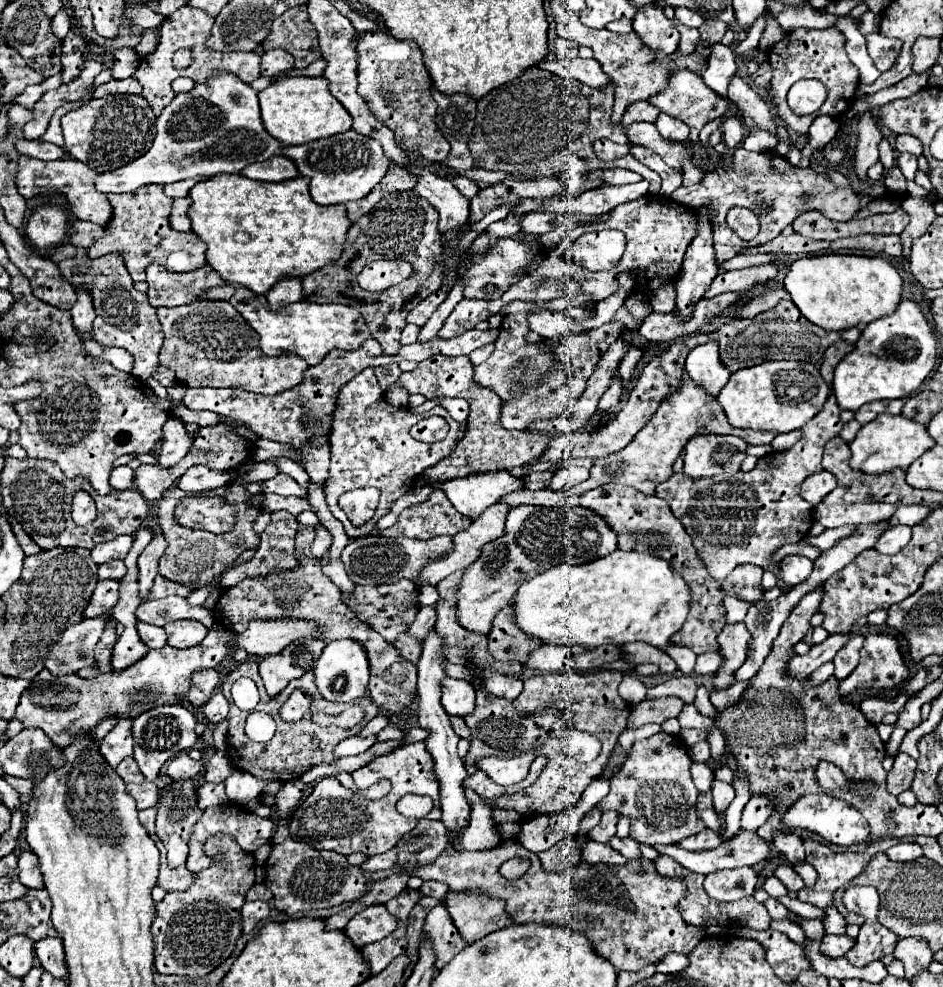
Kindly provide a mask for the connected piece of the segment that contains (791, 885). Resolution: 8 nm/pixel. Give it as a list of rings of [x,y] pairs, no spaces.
[[[780,865],[778,869],[776,869],[776,873],[774,873],[790,891],[800,891],[802,887],[804,887],[804,881],[802,881],[802,877],[790,867],[790,865]]]

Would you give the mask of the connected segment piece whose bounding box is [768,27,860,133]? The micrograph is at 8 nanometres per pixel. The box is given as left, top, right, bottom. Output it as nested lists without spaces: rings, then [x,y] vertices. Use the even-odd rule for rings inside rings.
[[[830,27],[830,29],[806,29],[800,28],[796,31],[790,31],[782,37],[782,41],[778,41],[772,49],[770,49],[770,65],[772,65],[772,87],[774,87],[774,103],[778,107],[778,117],[788,125],[792,127],[794,131],[798,133],[808,133],[808,127],[812,125],[812,121],[818,117],[818,115],[834,115],[834,117],[840,117],[844,115],[844,111],[852,105],[854,101],[854,95],[856,95],[856,87],[859,85],[859,71],[849,61],[846,51],[844,51],[844,35],[842,31],[838,31],[836,27]],[[800,79],[818,79],[826,85],[828,89],[828,99],[824,101],[824,105],[812,113],[812,115],[796,115],[788,103],[786,103],[786,93],[788,89],[800,81]]]

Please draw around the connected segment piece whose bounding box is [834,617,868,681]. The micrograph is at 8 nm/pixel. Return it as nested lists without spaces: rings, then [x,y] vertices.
[[[861,617],[856,620],[852,626],[852,641],[836,653],[836,657],[834,657],[834,665],[836,665],[834,677],[836,677],[838,681],[844,679],[846,675],[850,675],[850,671],[854,671],[854,667],[858,665],[860,649],[862,649],[862,645],[864,645],[864,637],[860,634],[860,630],[867,624],[866,617]]]

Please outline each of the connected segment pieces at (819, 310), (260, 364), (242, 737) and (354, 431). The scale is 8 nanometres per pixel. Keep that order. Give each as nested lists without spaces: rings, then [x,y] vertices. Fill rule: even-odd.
[[[840,253],[820,255],[814,259],[802,257],[790,265],[784,287],[800,313],[826,331],[844,331],[856,325],[868,325],[870,321],[890,315],[902,299],[902,277],[882,257],[874,259]]]
[[[198,299],[182,307],[158,307],[156,311],[164,331],[160,365],[172,369],[176,373],[176,379],[184,387],[238,387],[252,393],[274,395],[298,385],[302,381],[304,369],[308,367],[308,363],[304,359],[298,359],[298,355],[290,355],[290,353],[282,353],[276,357],[264,355],[258,347],[256,331],[244,321],[244,317],[228,301]]]
[[[244,661],[242,665],[238,665],[238,667],[228,675],[226,681],[222,683],[222,693],[228,697],[230,703],[228,713],[228,721],[230,721],[230,729],[228,729],[228,757],[232,759],[232,765],[234,765],[236,769],[248,771],[248,773],[252,773],[252,775],[256,775],[256,777],[260,777],[260,779],[292,781],[292,779],[300,777],[304,771],[308,771],[312,765],[330,763],[330,761],[334,759],[334,755],[332,755],[334,747],[336,747],[342,739],[358,734],[372,717],[376,717],[376,715],[379,714],[378,707],[376,707],[370,699],[366,699],[366,697],[356,699],[356,701],[350,701],[348,705],[346,705],[346,703],[326,701],[326,699],[320,695],[320,691],[316,691],[316,683],[314,683],[314,673],[312,673],[312,671],[308,671],[306,675],[302,675],[298,681],[300,681],[298,687],[306,689],[306,691],[314,697],[316,709],[324,711],[326,715],[340,715],[342,711],[346,711],[346,709],[352,707],[352,705],[362,705],[364,711],[366,711],[364,719],[358,725],[352,727],[352,729],[338,729],[338,727],[322,727],[322,725],[316,725],[316,723],[312,723],[312,715],[304,715],[304,717],[300,719],[300,723],[284,723],[284,721],[280,719],[280,715],[278,715],[278,707],[282,705],[284,699],[288,699],[288,695],[294,691],[294,685],[296,685],[296,683],[294,683],[294,681],[288,683],[288,687],[286,687],[282,693],[278,693],[276,697],[268,697],[264,685],[262,685],[262,679],[260,679],[260,675],[258,675],[258,665],[256,665],[256,661]],[[238,677],[250,677],[250,679],[256,681],[256,685],[258,685],[258,689],[260,689],[260,703],[258,703],[256,709],[270,713],[270,715],[274,717],[276,725],[278,725],[276,735],[272,737],[270,743],[254,743],[254,741],[250,741],[250,739],[246,737],[246,733],[244,733],[244,721],[246,721],[246,717],[248,717],[248,711],[240,711],[240,709],[234,705],[232,697],[230,697],[230,687],[232,687],[232,683],[234,683]]]
[[[366,367],[354,379],[350,379],[336,397],[336,411],[334,411],[334,425],[330,435],[330,473],[324,485],[326,502],[332,514],[339,518],[348,533],[348,537],[364,537],[370,535],[374,523],[386,515],[388,507],[408,493],[414,487],[414,479],[426,467],[436,465],[444,457],[448,457],[456,447],[456,437],[460,431],[460,423],[456,423],[444,407],[434,407],[422,415],[410,415],[406,409],[392,407],[384,401],[384,395],[378,387],[374,367]],[[439,415],[449,424],[448,437],[440,443],[420,443],[410,435],[410,427],[416,425],[422,417]],[[356,487],[376,487],[382,491],[380,503],[376,507],[374,517],[366,525],[354,525],[344,515],[338,505],[338,497],[348,489]]]

